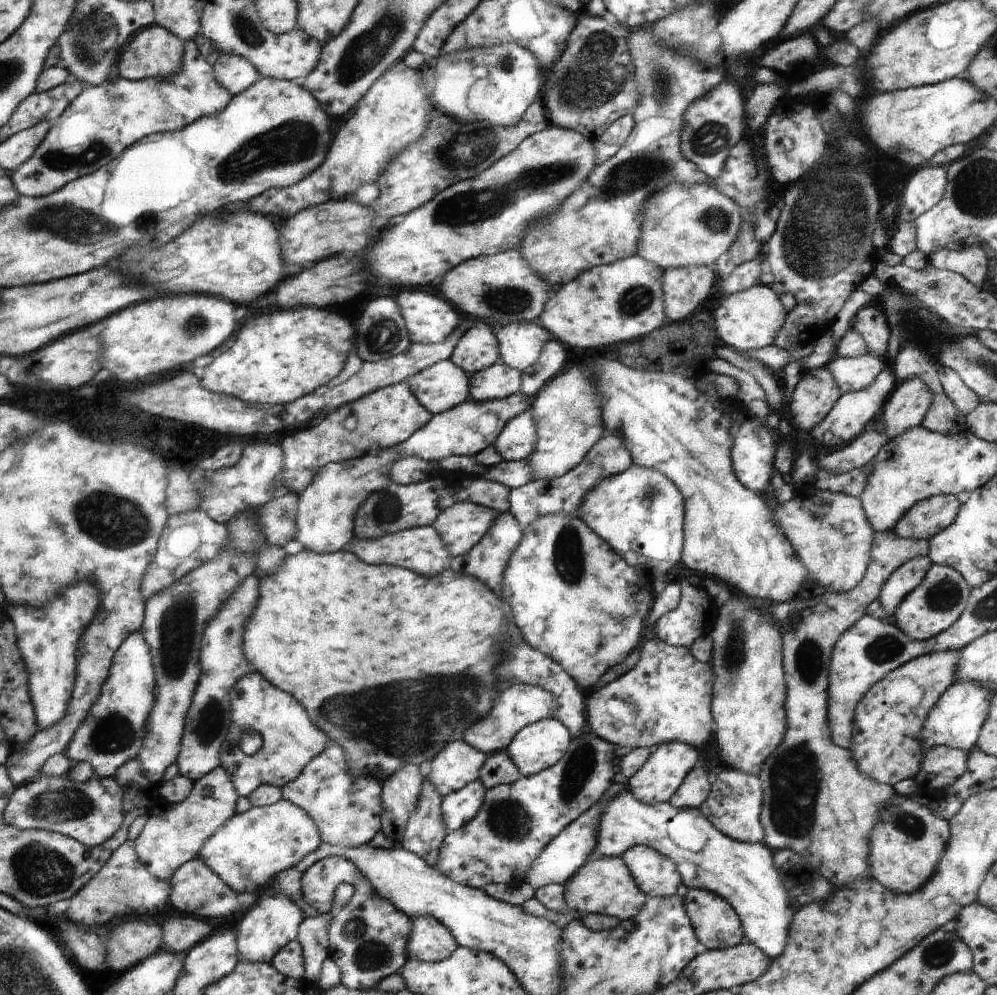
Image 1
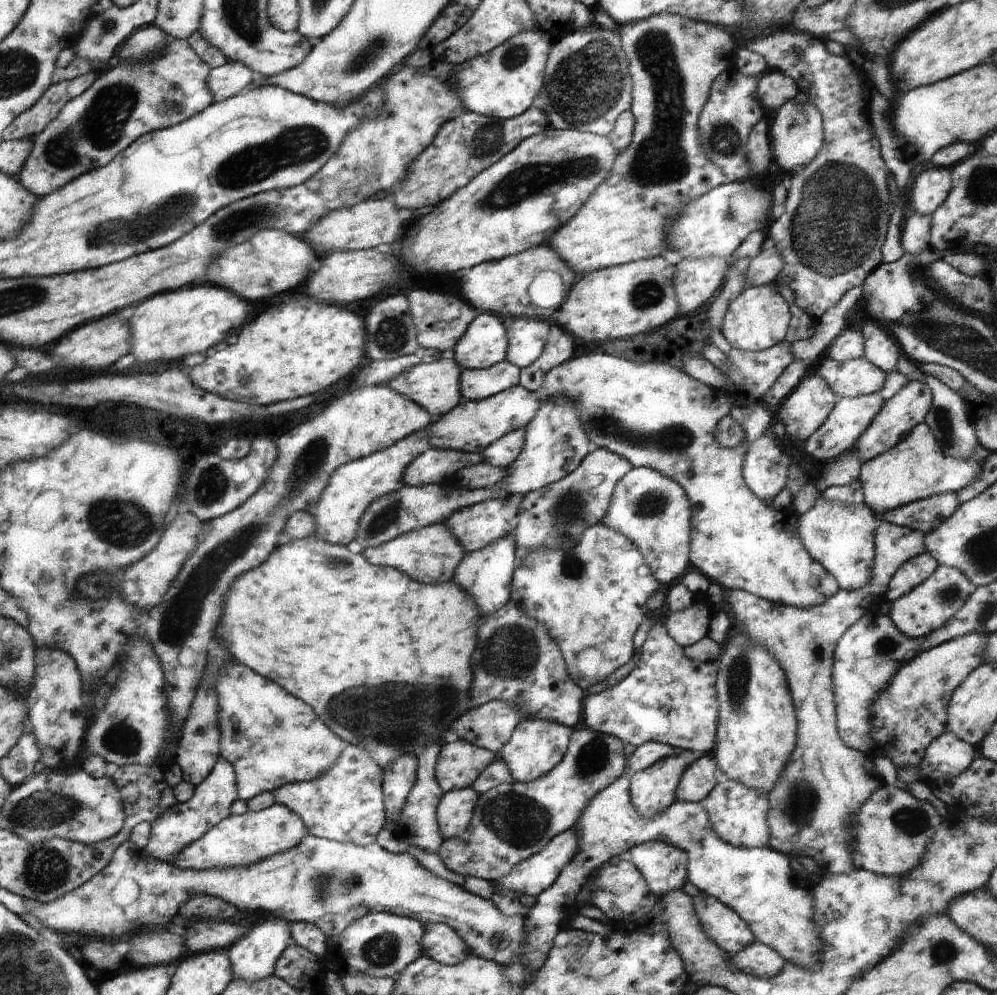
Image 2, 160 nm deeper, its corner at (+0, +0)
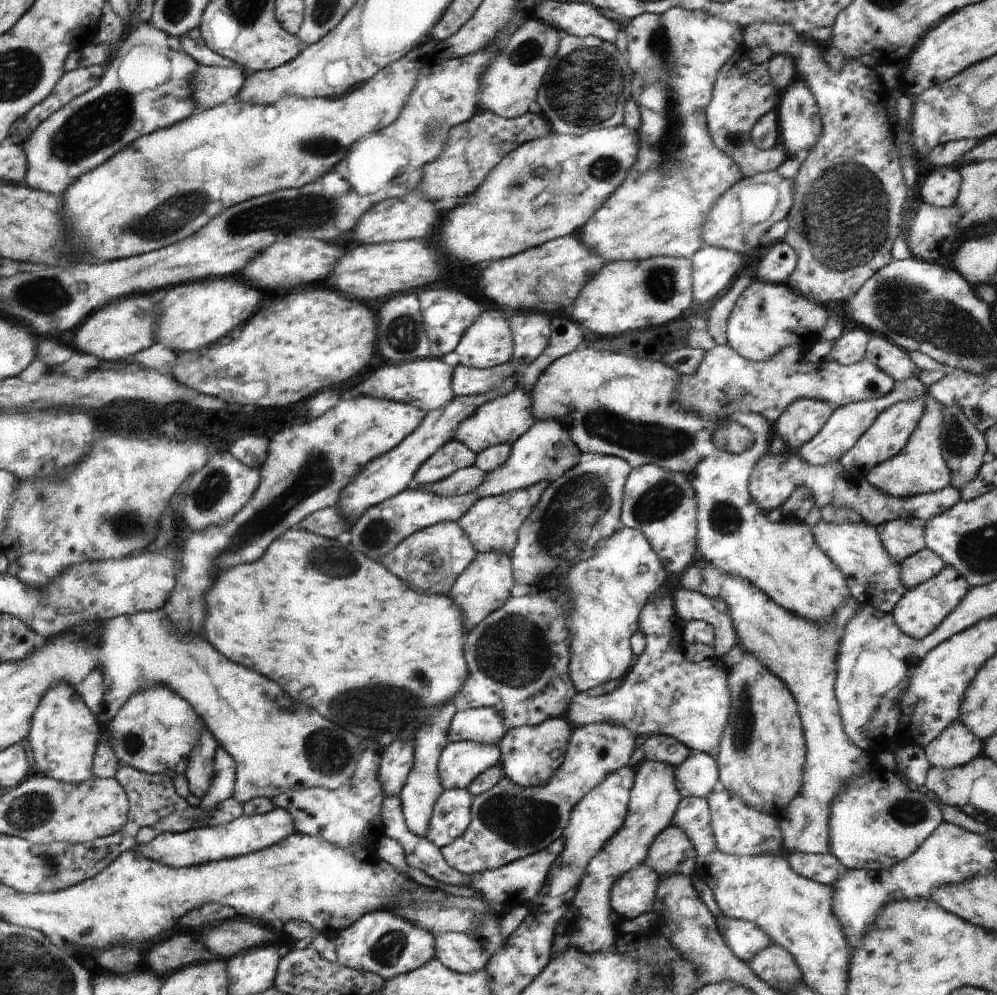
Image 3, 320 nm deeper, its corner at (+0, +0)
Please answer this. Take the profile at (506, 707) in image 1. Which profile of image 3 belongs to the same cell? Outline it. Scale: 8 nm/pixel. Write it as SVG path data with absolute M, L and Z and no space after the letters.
M490 707L460 710L449 726L449 742L474 741L498 744L508 730L502 717Z

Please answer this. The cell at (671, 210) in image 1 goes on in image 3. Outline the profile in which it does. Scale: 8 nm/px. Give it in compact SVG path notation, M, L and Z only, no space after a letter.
M776 170L740 179L711 208L703 226L704 246L724 247L746 256L750 250L760 246L760 238L773 224L787 217L793 205L794 188L793 179L782 177Z

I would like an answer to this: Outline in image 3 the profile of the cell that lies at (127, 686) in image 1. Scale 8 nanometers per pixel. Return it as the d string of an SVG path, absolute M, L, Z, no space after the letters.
M158 684L130 697L107 726L106 733L109 734L109 743L121 765L174 779L178 774L185 774L204 727L204 719L185 698Z

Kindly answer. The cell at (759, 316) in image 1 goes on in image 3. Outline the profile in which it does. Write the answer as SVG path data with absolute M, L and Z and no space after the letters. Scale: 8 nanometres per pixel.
M755 278L738 297L727 320L727 344L746 360L759 363L771 359L786 346L800 346L805 350L822 338L821 331L830 320L830 307L819 305L809 298L794 292L786 284L775 285Z

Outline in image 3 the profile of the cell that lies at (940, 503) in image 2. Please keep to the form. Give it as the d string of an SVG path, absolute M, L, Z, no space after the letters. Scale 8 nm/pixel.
M770 448L769 452L762 456L754 467L750 475L748 492L753 501L768 513L774 508L780 508L798 487L806 487L810 490L813 505L821 510L828 505L838 505L858 513L864 522L873 524L875 527L896 519L907 518L916 518L927 523L931 518L952 508L961 500L959 490L951 484L933 493L924 493L913 497L895 497L872 486L866 478L858 479L850 476L841 461L829 465L811 465L797 454L789 454L788 452L771 454Z

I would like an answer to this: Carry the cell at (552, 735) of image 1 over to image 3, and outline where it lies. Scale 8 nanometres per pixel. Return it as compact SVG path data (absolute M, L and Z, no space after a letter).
M562 717L549 718L536 726L511 728L498 743L501 750L500 765L506 777L524 788L545 785L563 763L573 733L569 721Z

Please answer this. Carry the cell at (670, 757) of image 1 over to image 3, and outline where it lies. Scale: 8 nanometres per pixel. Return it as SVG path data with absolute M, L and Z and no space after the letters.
M646 760L636 768L626 820L622 828L605 842L605 845L586 865L585 874L579 880L569 910L555 926L551 960L570 947L585 953L597 953L614 948L619 923L614 923L610 919L610 914L613 912L610 907L612 887L630 869L646 863L648 851L654 839L665 828L672 825L674 813L682 798L674 780L674 769L675 767L669 764Z

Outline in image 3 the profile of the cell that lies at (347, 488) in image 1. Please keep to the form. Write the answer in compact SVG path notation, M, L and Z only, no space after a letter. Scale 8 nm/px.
M518 361L514 364L516 373L493 386L493 389L474 396L455 396L444 408L430 411L428 416L424 418L424 423L421 424L420 428L409 434L400 445L389 450L388 453L384 453L381 457L376 457L373 461L370 461L362 469L362 472L341 490L340 502L337 506L341 513L351 520L351 524L354 524L357 518L365 514L366 510L372 508L373 505L380 505L382 501L396 497L404 489L410 488L412 480L422 464L428 461L438 449L444 448L448 442L456 438L457 430L461 428L462 422L472 416L477 408L480 408L485 402L493 401L495 398L508 394L512 389L522 388L522 373L528 364Z

